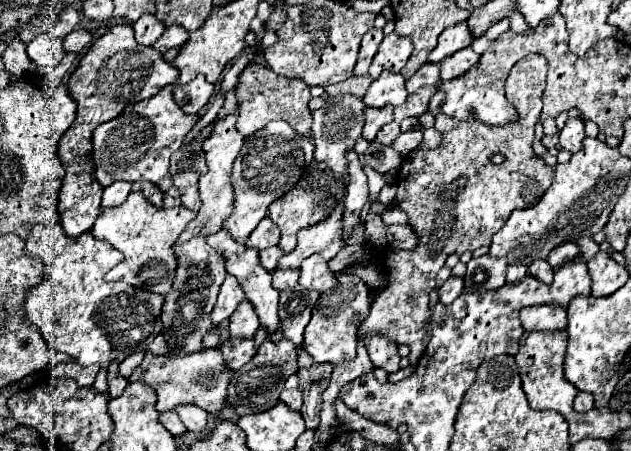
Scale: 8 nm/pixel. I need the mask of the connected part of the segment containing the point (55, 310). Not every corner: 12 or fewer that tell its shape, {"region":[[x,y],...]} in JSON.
{"region":[[37,224],[25,292],[47,344],[91,366],[143,352],[163,296],[103,276],[123,260],[89,232]]}

